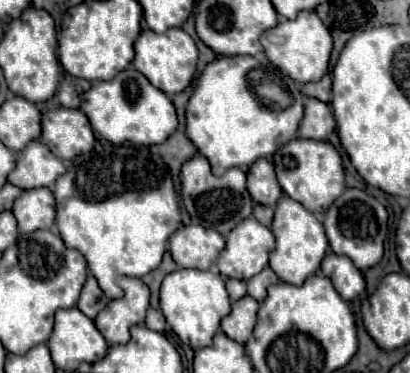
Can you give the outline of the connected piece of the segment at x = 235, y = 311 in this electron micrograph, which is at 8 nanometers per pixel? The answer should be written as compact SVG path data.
M244 296L238 302L234 302L232 312L226 318L222 318L224 334L240 344L246 344L256 326L258 308L260 308L260 304L250 296Z

